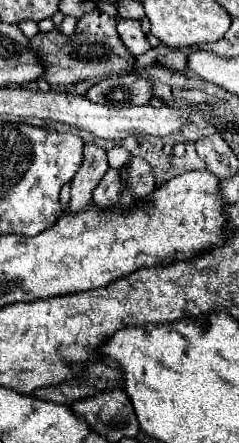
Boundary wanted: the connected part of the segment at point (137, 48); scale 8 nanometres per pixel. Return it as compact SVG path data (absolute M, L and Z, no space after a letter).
M121 19L117 23L117 33L121 37L121 41L125 43L125 47L137 57L145 51L151 49L145 33L141 31L141 23L139 21L133 21L133 19Z

